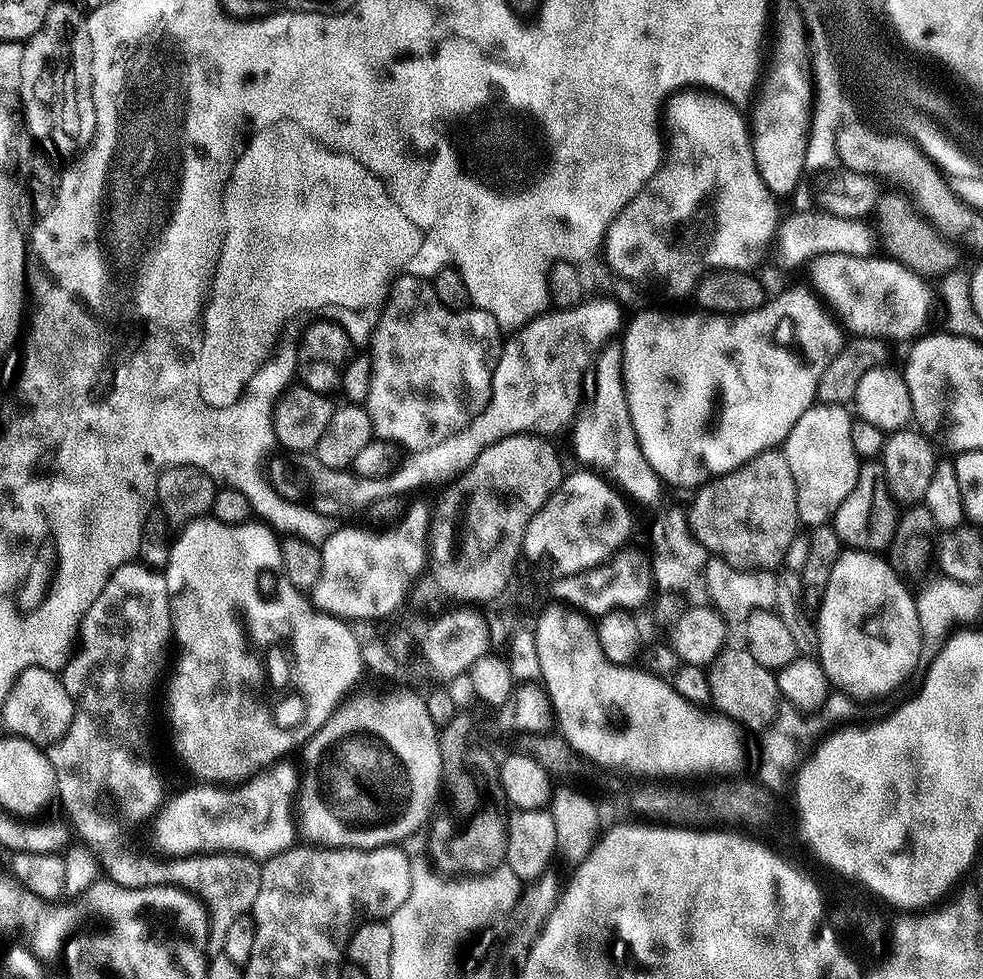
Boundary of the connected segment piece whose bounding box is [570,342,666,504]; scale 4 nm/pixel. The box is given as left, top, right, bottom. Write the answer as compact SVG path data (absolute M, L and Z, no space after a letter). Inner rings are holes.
M609 342L597 354L594 367L590 372L590 388L592 384L592 408L587 406L579 409L578 415L570 425L572 432L572 452L576 455L577 465L591 470L611 482L629 501L637 500L640 504L656 504L664 496L666 485L650 466L646 454L642 454L638 438L634 434L634 422L630 418L630 410L626 402L624 389L624 349L619 343Z

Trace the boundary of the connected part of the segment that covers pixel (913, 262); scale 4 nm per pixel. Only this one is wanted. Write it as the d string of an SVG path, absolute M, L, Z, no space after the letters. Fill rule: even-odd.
M895 190L889 196L883 196L881 195L874 204L874 217L876 216L874 228L879 239L881 236L885 246L891 248L895 259L925 278L933 278L932 276L944 278L955 273L961 249L959 247L956 249L957 245L951 239L945 238L940 229L922 215L920 208L907 195Z

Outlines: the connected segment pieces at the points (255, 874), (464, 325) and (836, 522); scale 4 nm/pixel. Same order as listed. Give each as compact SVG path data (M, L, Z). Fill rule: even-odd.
M219 854L204 855L202 868L204 868L202 872L206 872L206 874L202 874L202 880L196 882L193 891L203 901L208 911L207 953L219 955L224 951L228 928L237 919L251 913L254 901L258 898L261 865L249 856Z
M401 276L393 283L388 298L381 310L381 316L378 318L376 328L372 332L370 339L370 359L372 369L370 370L370 382L368 399L366 407L368 417L372 423L372 434L375 439L383 440L385 444L394 444L399 446L405 453L411 454L430 450L430 446L438 446L438 442L446 442L458 430L462 430L473 420L485 406L488 405L488 399L492 393L492 375L496 369L496 357L502 347L502 330L494 322L494 318L485 308L469 306L462 309L443 308L436 296L430 291L429 285L418 276Z
M864 462L860 465L858 482L854 482L854 490L846 494L846 502L838 506L832 516L830 526L838 534L841 545L857 552L883 553L894 538L898 505L890 494L883 463Z

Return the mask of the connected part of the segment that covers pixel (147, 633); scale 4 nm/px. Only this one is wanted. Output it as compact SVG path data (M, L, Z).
M133 562L124 564L118 570L112 572L112 576L102 586L102 594L94 598L94 602L84 611L84 616L80 619L80 630L78 633L78 643L74 651L64 663L62 669L62 679L66 686L66 694L70 694L72 699L72 720L68 723L68 729L59 741L47 749L46 755L50 766L56 775L56 794L59 803L64 803L63 815L70 825L71 831L81 836L79 838L88 848L95 853L99 848L104 848L104 844L118 844L114 840L122 840L120 844L126 846L130 843L130 832L134 831L136 824L147 825L149 821L160 811L165 803L164 780L160 777L160 772L156 769L156 764L152 761L152 740L148 737L148 731L152 728L152 699L156 696L156 687L161 687L166 676L166 669L170 664L170 649L173 647L172 639L172 611L168 601L168 587L163 571L149 568L143 562Z

